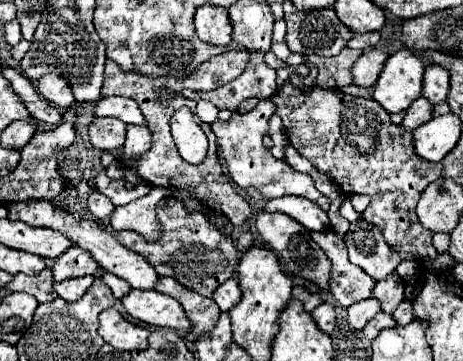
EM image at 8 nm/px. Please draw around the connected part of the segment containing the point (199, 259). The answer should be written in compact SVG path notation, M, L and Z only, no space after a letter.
M165 197L157 205L161 239L145 241L137 231L119 232L123 246L147 257L147 261L155 267L161 277L173 277L183 287L197 291L203 297L213 297L215 289L235 275L239 265L239 253L231 237L223 237L223 233L199 211L187 211L183 201L175 197Z

